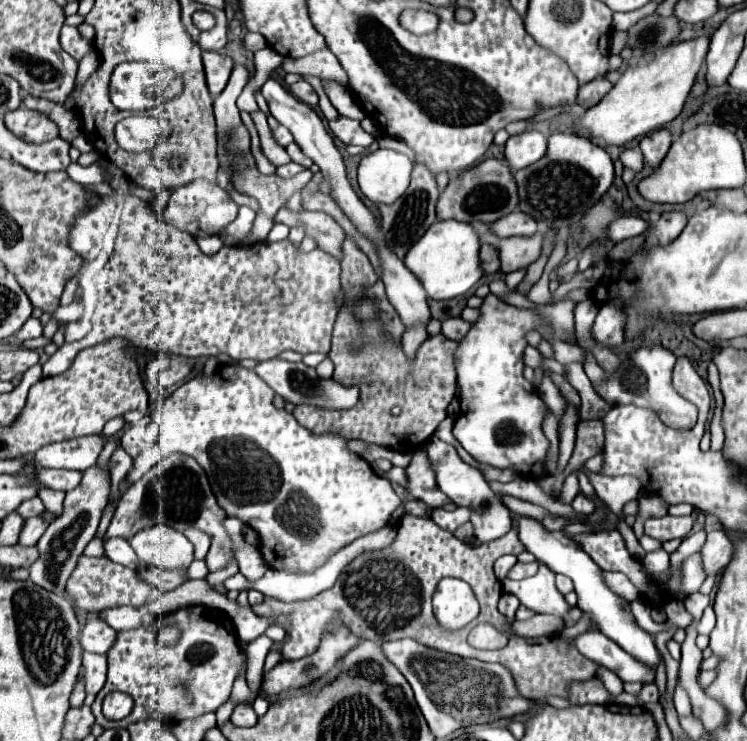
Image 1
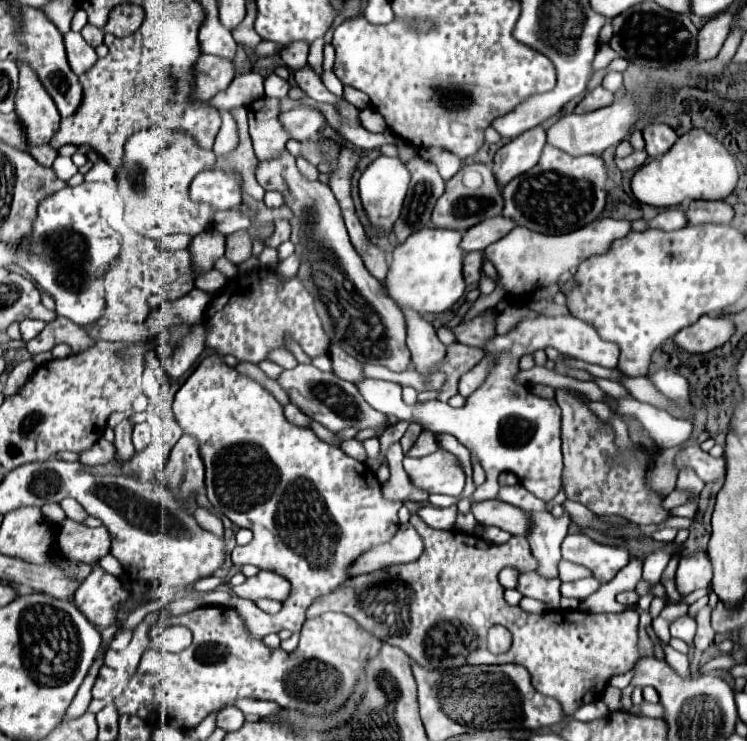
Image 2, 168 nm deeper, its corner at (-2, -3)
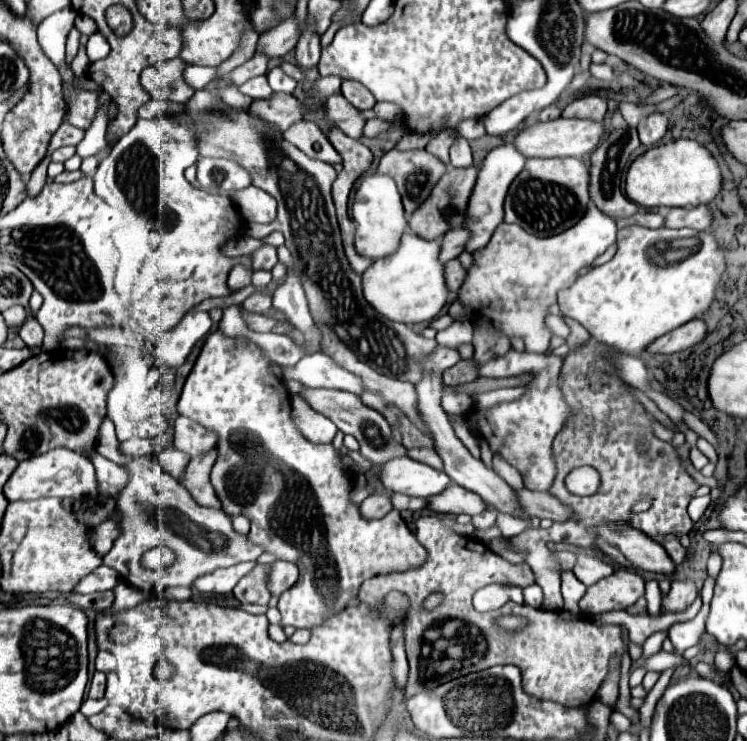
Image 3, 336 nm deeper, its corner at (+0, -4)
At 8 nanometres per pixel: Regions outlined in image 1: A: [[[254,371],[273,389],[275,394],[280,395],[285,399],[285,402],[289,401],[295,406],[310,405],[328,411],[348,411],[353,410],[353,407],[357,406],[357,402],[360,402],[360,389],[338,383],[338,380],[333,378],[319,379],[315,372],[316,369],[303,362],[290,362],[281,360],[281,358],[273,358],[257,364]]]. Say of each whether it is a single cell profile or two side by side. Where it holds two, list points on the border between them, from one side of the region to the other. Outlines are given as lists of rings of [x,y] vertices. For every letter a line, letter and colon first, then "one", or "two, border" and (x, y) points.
A: one

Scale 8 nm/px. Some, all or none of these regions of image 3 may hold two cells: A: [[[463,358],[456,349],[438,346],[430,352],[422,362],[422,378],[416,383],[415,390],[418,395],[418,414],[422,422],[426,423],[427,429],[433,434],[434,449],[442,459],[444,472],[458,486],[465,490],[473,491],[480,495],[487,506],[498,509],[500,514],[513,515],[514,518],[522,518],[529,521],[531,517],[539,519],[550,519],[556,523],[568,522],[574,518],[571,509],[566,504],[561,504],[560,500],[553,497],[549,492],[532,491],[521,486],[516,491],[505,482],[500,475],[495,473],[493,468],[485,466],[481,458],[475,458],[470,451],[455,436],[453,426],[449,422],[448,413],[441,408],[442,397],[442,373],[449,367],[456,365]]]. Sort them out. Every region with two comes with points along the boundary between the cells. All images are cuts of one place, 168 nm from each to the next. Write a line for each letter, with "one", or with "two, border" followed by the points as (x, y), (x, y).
A: two, border (515, 491), (515, 497), (519, 502), (519, 506), (530, 517)

